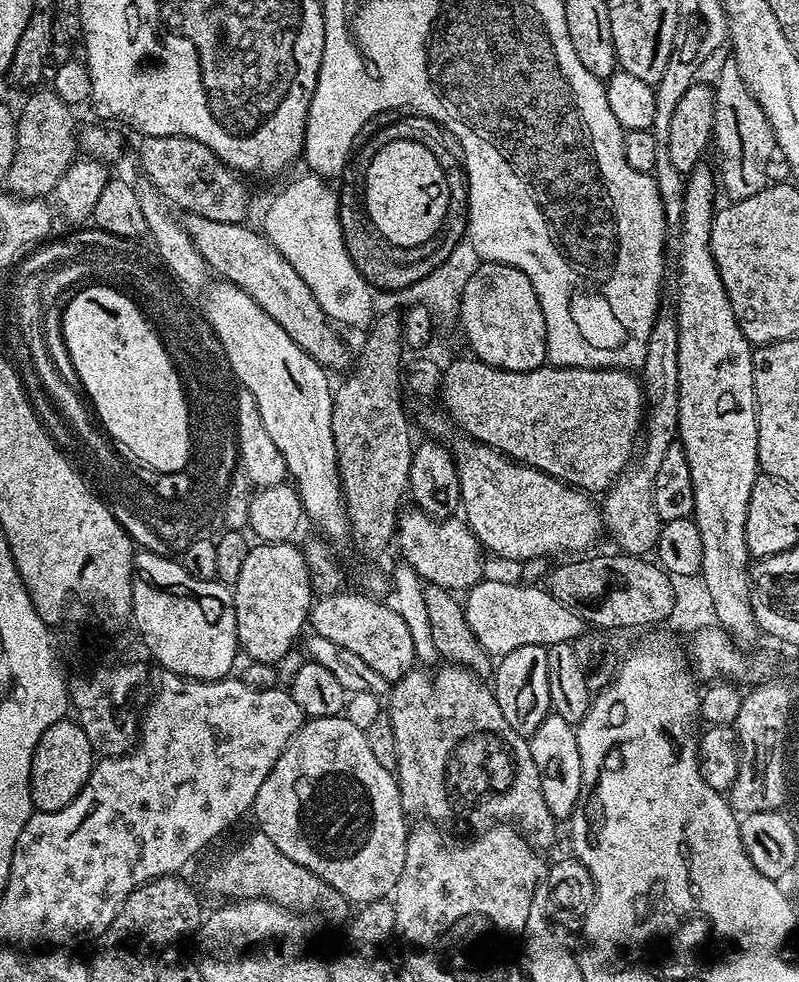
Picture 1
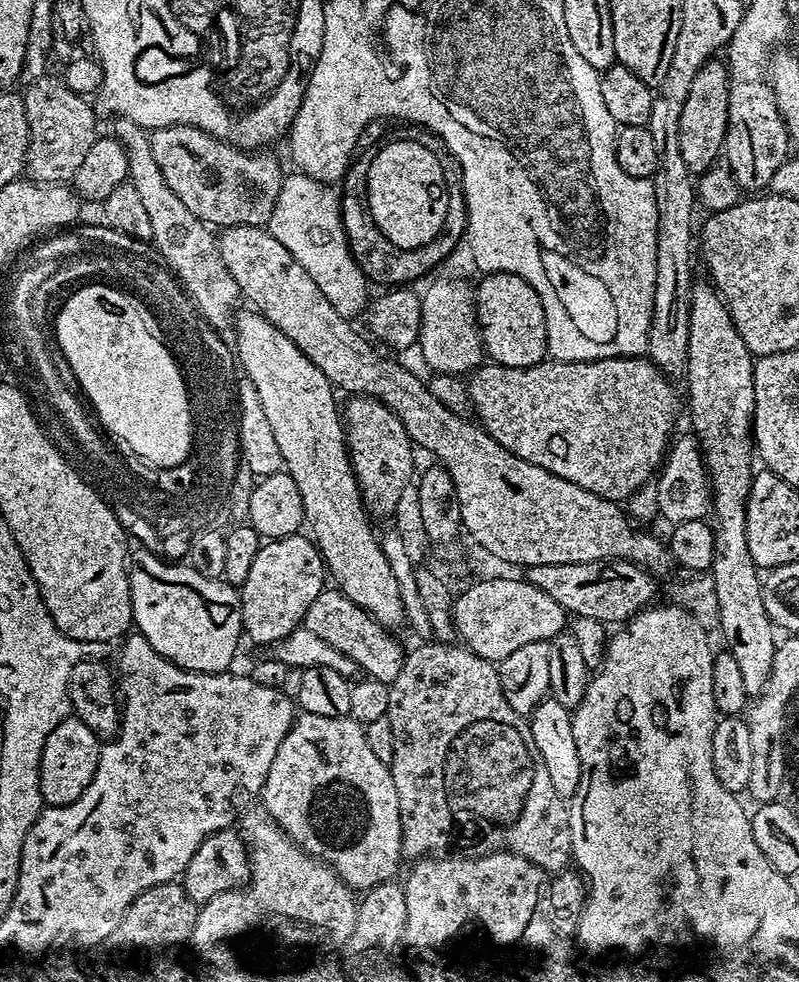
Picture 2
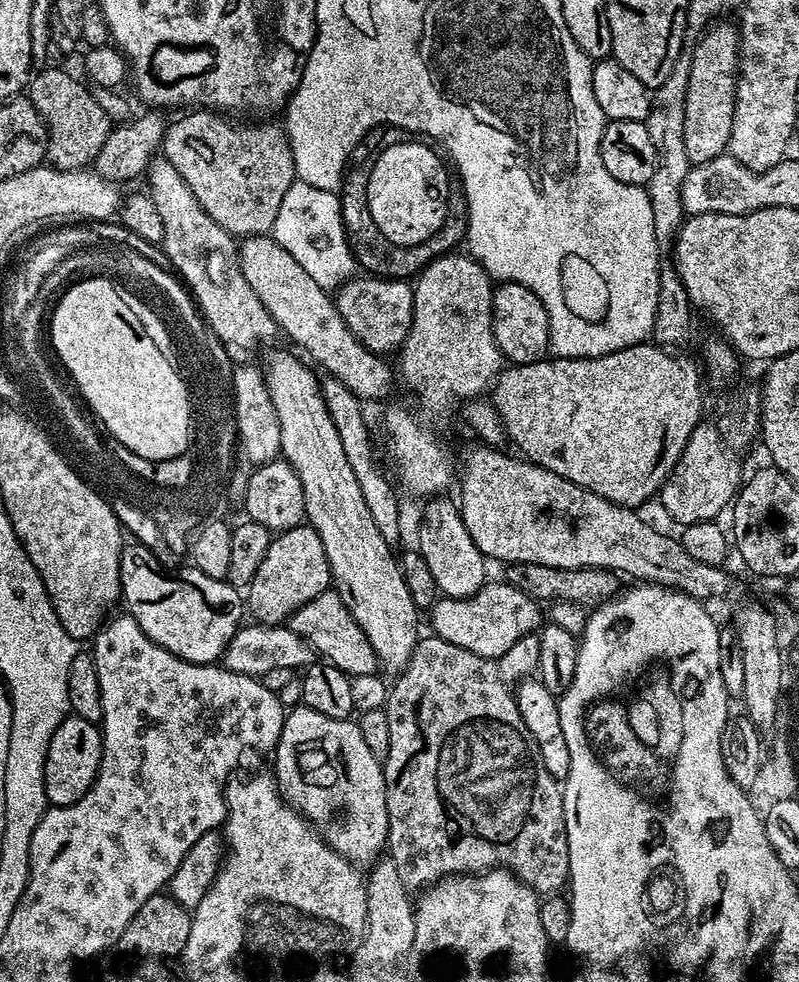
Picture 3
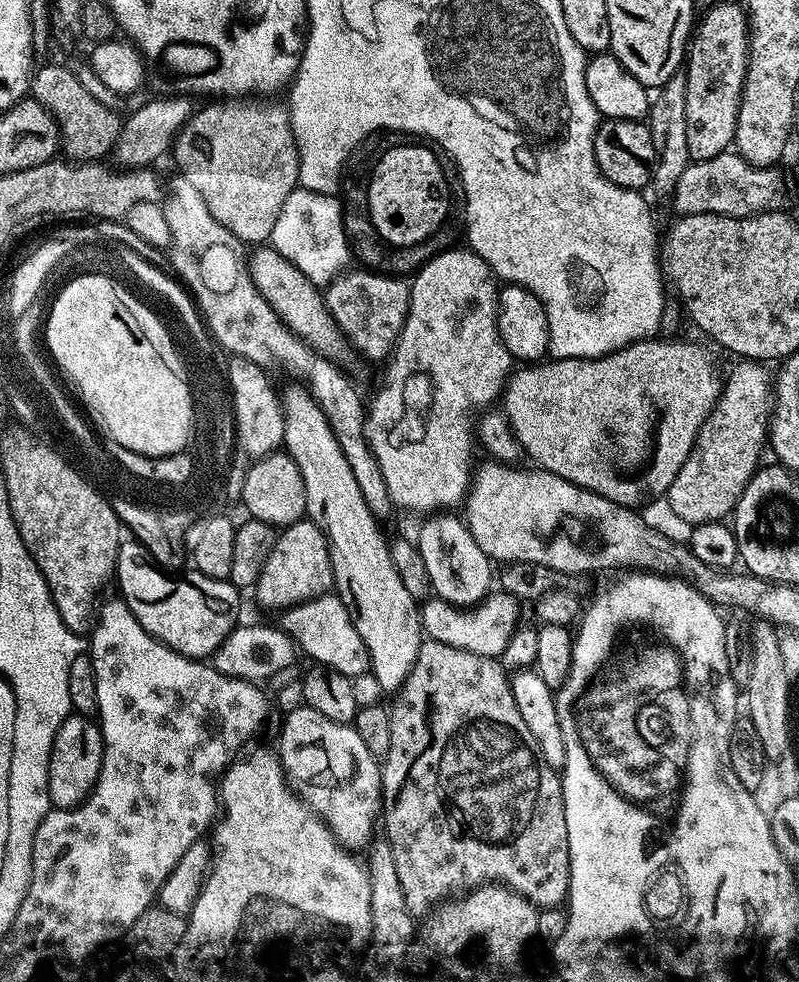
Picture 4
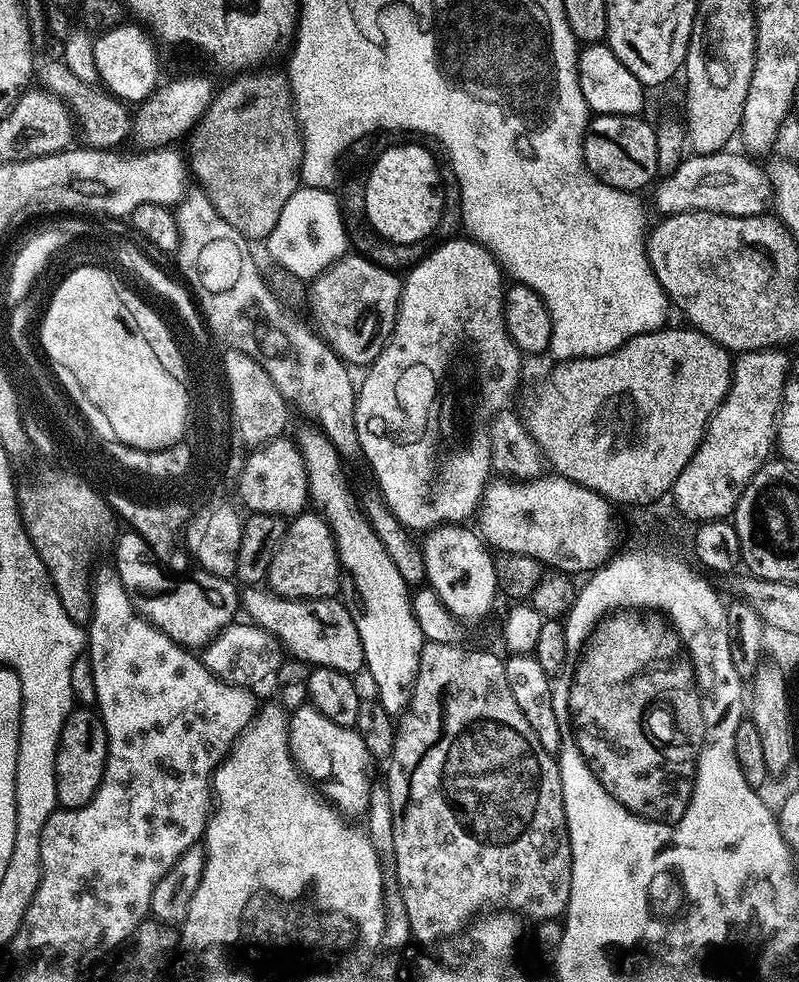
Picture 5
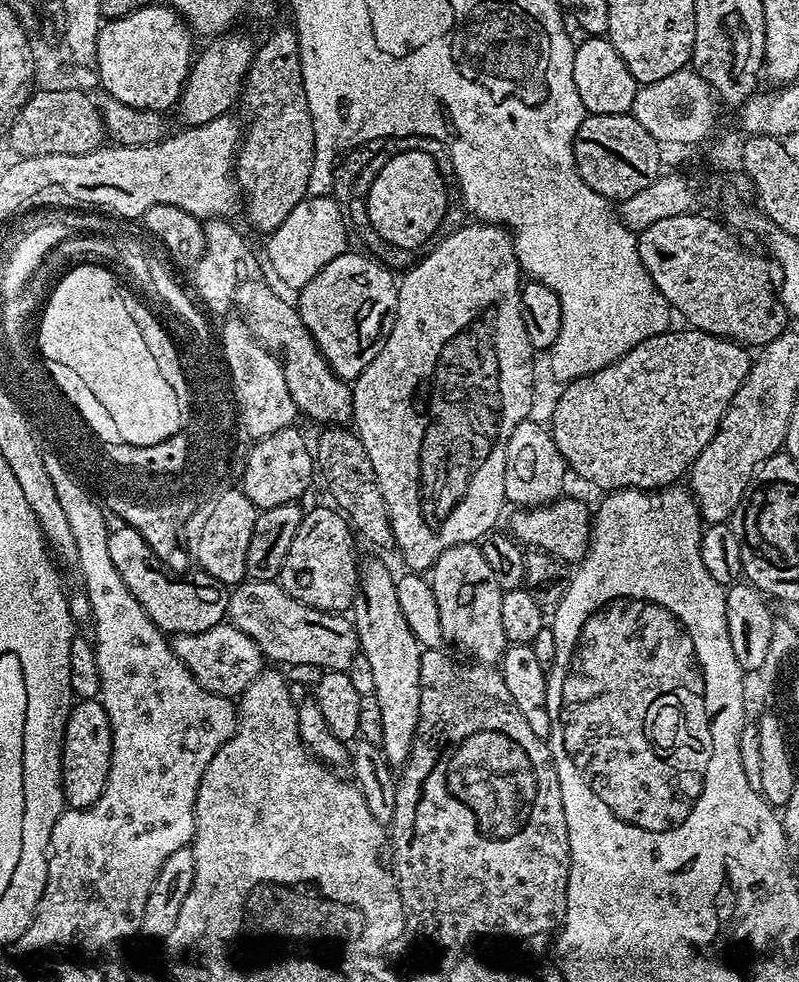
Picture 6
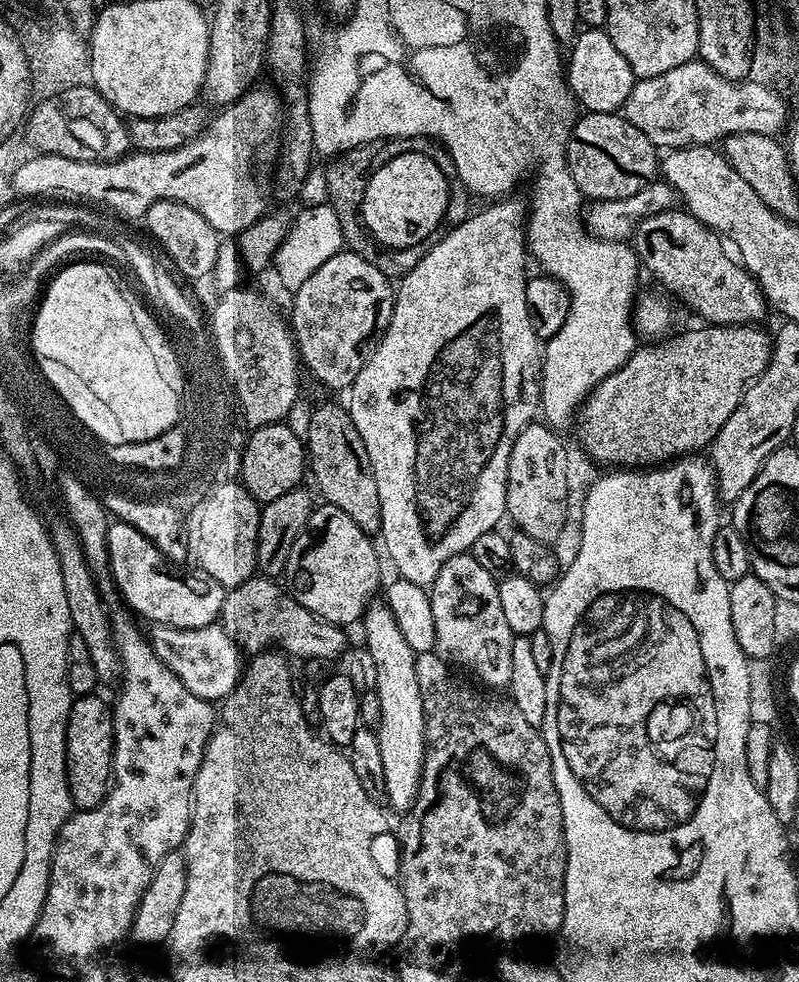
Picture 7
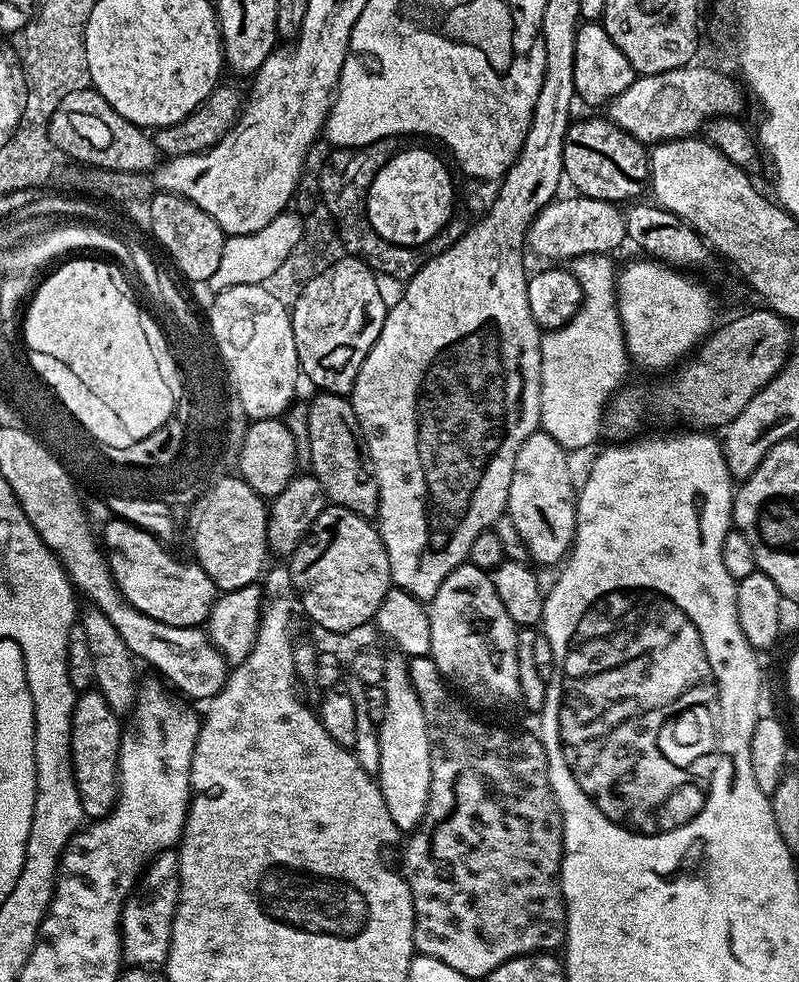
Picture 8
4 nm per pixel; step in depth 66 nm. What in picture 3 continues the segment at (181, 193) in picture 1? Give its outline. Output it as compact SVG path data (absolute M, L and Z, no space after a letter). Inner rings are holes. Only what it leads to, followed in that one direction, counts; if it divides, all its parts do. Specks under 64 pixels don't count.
M192 110L189 116L167 125L162 145L163 159L174 166L174 170L182 176L182 182L190 188L194 198L202 206L222 230L229 232L233 238L246 236L263 236L271 233L274 222L278 218L278 209L282 206L282 198L286 198L286 190L296 180L296 163L290 150L288 133L276 124L248 124L243 128L236 124L231 128L223 115L212 110Z

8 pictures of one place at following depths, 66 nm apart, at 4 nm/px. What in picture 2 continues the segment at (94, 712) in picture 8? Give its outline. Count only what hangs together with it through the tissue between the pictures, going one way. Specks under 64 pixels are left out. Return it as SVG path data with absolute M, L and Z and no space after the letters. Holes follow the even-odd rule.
M74 714L65 715L48 728L46 746L40 758L40 798L47 807L61 808L72 804L90 786L98 766L102 741Z

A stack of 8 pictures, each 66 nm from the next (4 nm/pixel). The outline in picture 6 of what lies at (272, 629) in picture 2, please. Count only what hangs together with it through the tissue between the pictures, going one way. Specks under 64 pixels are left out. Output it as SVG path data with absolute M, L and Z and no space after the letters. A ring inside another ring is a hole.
M335 507L308 508L302 522L298 526L298 534L294 534L294 542L290 542L290 550L286 550L286 558L282 562L282 570L278 577L281 588L298 602L323 612L347 613L352 607L352 600L358 594L358 559L356 560L357 537L352 525L348 523L343 512Z

